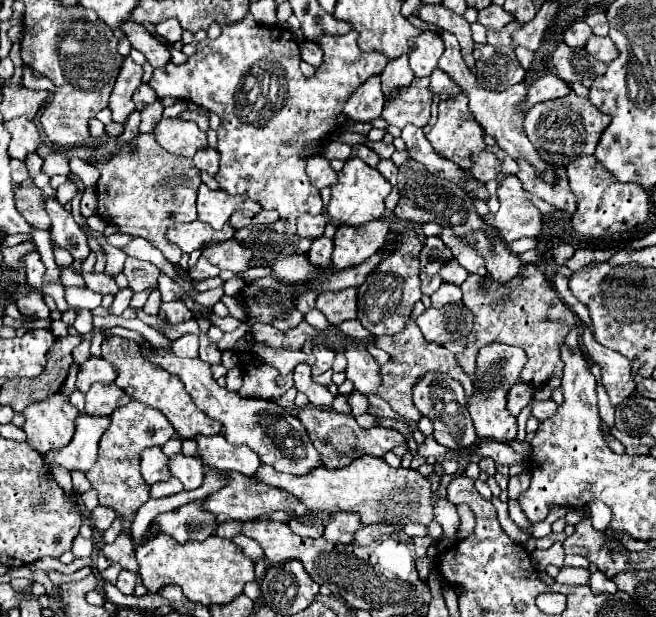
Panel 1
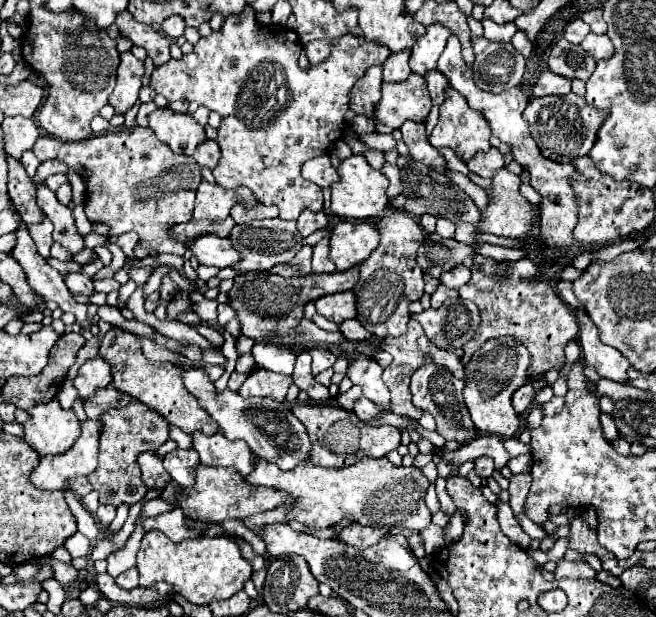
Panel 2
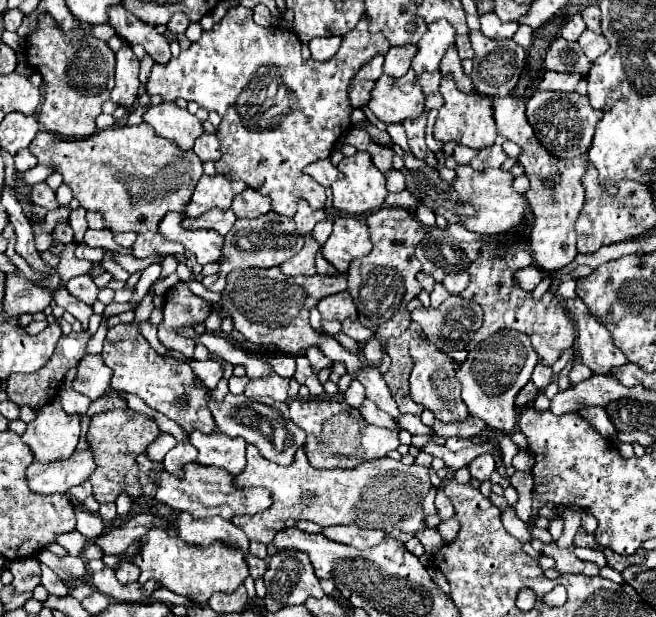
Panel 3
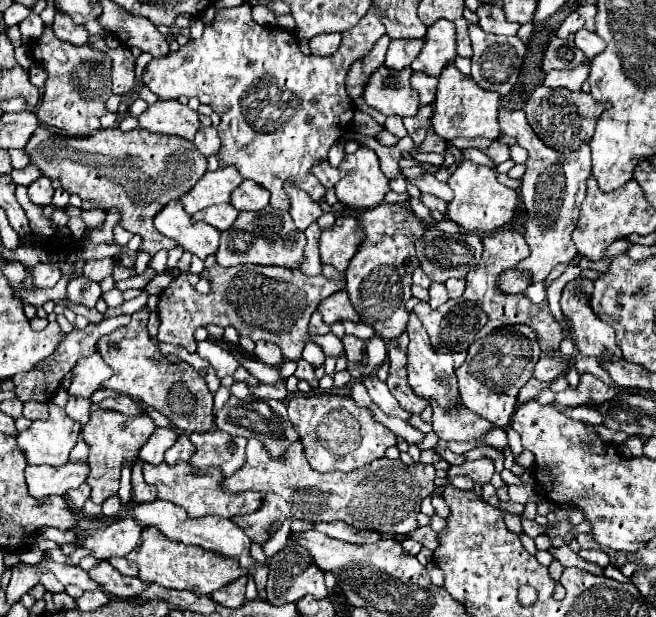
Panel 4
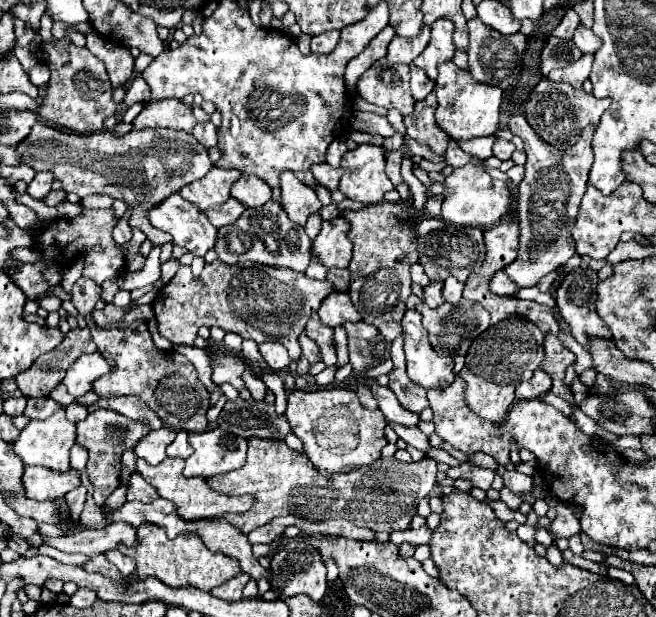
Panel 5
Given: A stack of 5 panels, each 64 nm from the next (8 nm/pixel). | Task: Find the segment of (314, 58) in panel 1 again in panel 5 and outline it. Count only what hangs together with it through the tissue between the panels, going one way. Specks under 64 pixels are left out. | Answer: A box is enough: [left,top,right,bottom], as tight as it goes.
[312,32,340,54]

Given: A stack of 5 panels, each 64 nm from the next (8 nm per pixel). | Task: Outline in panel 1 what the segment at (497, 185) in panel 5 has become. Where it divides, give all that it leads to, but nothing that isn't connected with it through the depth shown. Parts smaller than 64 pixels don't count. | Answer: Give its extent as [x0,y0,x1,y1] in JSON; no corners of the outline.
[486,174,542,240]

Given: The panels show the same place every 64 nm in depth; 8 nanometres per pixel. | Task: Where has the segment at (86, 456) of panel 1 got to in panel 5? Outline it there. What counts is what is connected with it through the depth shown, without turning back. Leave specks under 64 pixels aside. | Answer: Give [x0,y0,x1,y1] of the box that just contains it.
[22,466,80,500]

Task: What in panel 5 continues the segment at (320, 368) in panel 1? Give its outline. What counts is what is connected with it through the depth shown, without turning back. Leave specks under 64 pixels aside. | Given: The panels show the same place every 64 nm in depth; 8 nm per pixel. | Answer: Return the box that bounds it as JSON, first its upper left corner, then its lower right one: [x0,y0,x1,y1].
[298,332,320,364]

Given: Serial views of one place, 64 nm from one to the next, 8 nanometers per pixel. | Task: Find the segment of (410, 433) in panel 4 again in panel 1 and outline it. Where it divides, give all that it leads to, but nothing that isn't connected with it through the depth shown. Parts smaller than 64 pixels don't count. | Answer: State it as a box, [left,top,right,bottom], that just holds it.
[350,392,368,416]

